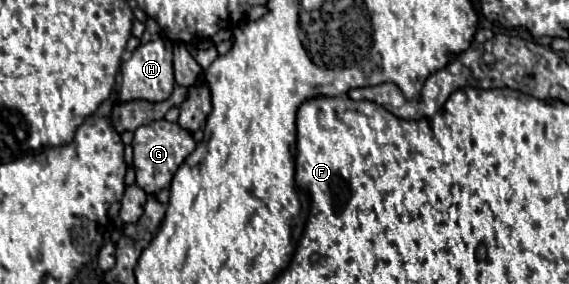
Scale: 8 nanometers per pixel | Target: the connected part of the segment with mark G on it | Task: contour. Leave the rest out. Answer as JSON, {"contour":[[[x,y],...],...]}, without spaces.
{"contour":[[[167,119],[153,121],[149,125],[143,125],[135,131],[133,139],[133,165],[137,175],[137,185],[147,193],[153,195],[165,187],[171,185],[173,173],[179,169],[181,161],[195,149],[195,141],[189,131],[181,129],[179,123],[169,123]]]}

